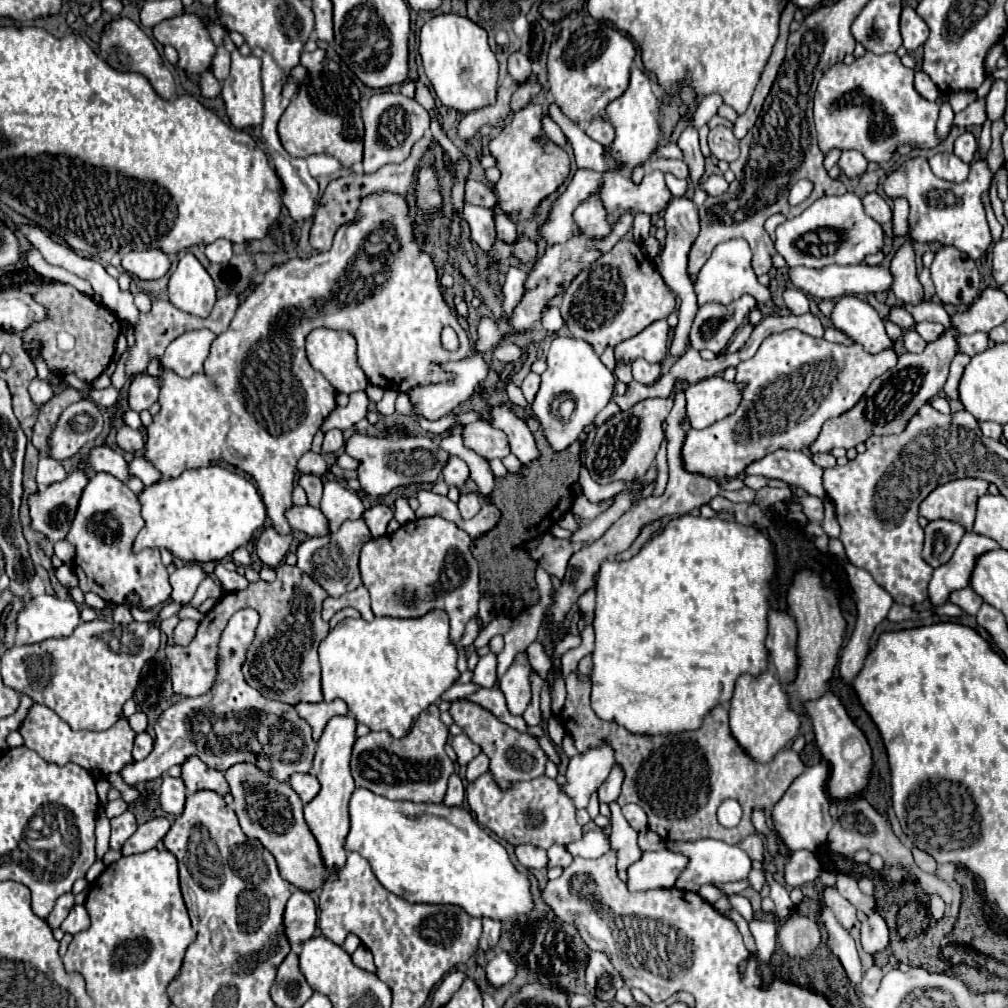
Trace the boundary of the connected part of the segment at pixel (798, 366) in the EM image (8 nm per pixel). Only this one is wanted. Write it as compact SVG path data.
M797 330L767 336L757 354L737 366L735 382L745 384L737 410L705 430L689 432L681 460L689 472L701 472L701 476L721 482L741 476L747 464L779 448L803 452L815 442L825 420L851 410L869 384L895 364L893 348L869 354L861 344L833 344Z

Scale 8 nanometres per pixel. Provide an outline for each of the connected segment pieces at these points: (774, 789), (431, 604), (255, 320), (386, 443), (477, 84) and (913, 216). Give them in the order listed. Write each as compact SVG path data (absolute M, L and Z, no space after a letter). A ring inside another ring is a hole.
M577 672L569 674L565 684L567 700L561 710L561 724L573 738L575 748L581 754L601 744L613 748L615 762L621 764L625 772L617 798L619 806L629 802L639 804L649 818L649 830L657 832L665 842L715 838L727 844L739 844L743 838L755 834L751 810L755 806L771 810L789 784L805 770L799 754L791 748L783 748L769 764L753 762L729 732L725 706L713 708L699 730L667 736L637 736L615 722L605 722L595 716L589 706L591 684L579 682ZM729 798L737 800L743 808L743 818L735 828L725 828L717 822L717 808Z
M431 516L431 518L417 518L413 522L403 524L397 532L385 534L381 538L369 540L359 556L359 570L361 580L371 594L371 610L375 616L397 616L397 618L417 618L425 616L431 610L445 610L451 620L451 642L457 642L467 622L477 616L481 590L479 590L479 568L477 560L469 552L471 536L457 528L453 522Z
M375 192L365 196L357 210L357 218L337 230L329 252L319 252L309 258L293 258L271 268L263 276L261 284L245 298L243 304L239 304L229 330L213 340L205 360L205 370L201 374L193 374L191 378L175 376L163 380L159 396L161 410L153 416L153 424L147 428L143 456L161 472L163 478L175 478L185 468L211 466L213 462L225 462L243 470L257 482L267 514L277 532L289 534L291 526L283 512L291 506L291 490L297 470L295 464L311 448L315 432L335 408L335 388L311 368L305 356L305 336L321 326L349 332L357 340L357 362L361 370L367 374L371 384L383 390L409 392L409 388L429 384L429 380L441 382L443 362L465 360L465 356L469 356L469 336L441 296L433 258L417 236L417 224L405 196L397 196L393 192ZM443 326L455 328L461 342L459 350L447 352L441 348L439 334Z
M355 432L345 442L345 452L359 462L357 474L361 488L371 496L385 496L397 486L435 482L441 474L449 454L439 448L439 444L429 436L407 436L407 438L377 438Z
M437 14L423 24L419 38L419 54L425 74L443 106L465 114L495 102L499 66L487 44L487 32L477 22L461 14Z
M909 158L899 170L889 174L883 182L885 194L889 198L905 196L909 200L909 236L915 242L939 242L951 244L961 252L969 254L973 260L985 256L993 244L993 236L987 224L987 212L983 204L983 194L991 188L993 172L987 166L987 160L977 158L971 164L969 176L961 184L937 178L925 158Z

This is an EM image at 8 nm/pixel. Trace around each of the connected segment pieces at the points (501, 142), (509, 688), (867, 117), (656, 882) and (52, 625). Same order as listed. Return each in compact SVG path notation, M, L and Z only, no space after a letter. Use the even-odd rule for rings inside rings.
M527 104L513 114L513 120L491 140L491 156L495 158L495 166L501 172L501 178L495 186L487 182L469 180L465 188L464 199L469 203L489 208L493 216L501 210L509 216L511 222L527 222L535 216L537 206L567 180L569 176L569 158L563 148L555 146L551 140L543 140L537 144L535 140L543 136L541 130L543 108L539 104Z
M517 654L511 668L499 682L501 692L505 694L507 708L513 716L521 716L531 700L531 686L529 686L529 660L525 654Z
M865 52L853 64L833 64L823 78L819 80L815 92L815 128L817 140L823 154L829 154L833 148L837 150L857 150L869 162L889 162L895 150L903 144L913 148L935 148L939 140L935 138L935 122L939 116L939 104L925 100L917 94L913 86L913 70L905 68L897 54L883 54L877 56L873 52Z
M671 850L643 852L637 862L627 868L629 892L641 892L651 888L673 888L675 878L685 868L687 858Z
M49 594L25 600L15 620L17 628L29 630L27 642L43 642L47 638L69 636L79 622L79 610L73 600L61 600Z

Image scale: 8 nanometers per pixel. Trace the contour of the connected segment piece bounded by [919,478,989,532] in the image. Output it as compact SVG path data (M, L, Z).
M963 478L951 480L943 486L937 486L919 506L919 514L927 520L947 518L959 522L971 532L973 518L975 518L975 504L977 498L987 492L985 480L977 478Z

